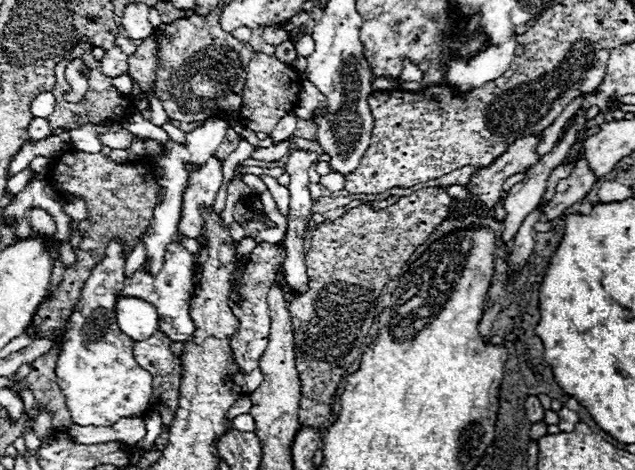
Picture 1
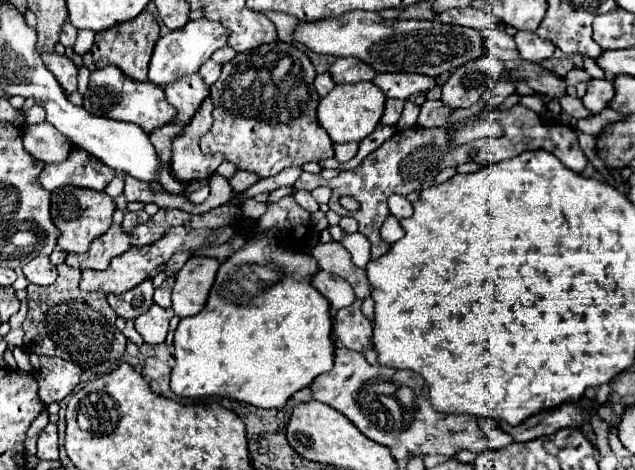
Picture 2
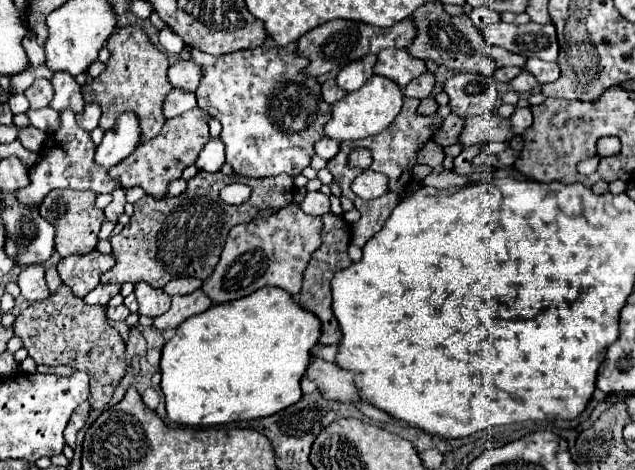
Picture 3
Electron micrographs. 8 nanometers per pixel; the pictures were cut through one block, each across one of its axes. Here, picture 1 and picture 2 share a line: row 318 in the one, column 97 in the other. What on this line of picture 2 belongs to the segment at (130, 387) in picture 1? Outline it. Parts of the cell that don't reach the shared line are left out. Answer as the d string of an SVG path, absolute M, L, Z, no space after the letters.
M106 66L102 70L94 70L90 74L88 90L84 94L84 108L92 112L94 116L104 116L112 120L124 120L138 124L146 134L152 134L154 130L170 124L176 116L174 106L168 104L164 88L152 82L136 82L128 78L120 68Z

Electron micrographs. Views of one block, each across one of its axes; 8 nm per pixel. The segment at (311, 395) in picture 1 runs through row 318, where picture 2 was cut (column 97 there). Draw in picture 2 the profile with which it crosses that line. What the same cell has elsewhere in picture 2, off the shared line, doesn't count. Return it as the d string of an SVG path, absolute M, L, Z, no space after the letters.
M68 264L58 266L58 278L52 286L26 288L28 316L22 324L24 350L44 356L58 356L70 360L82 370L94 374L108 374L118 368L126 350L126 338L116 330L116 312L110 310L104 292L82 292L78 288L80 272Z

